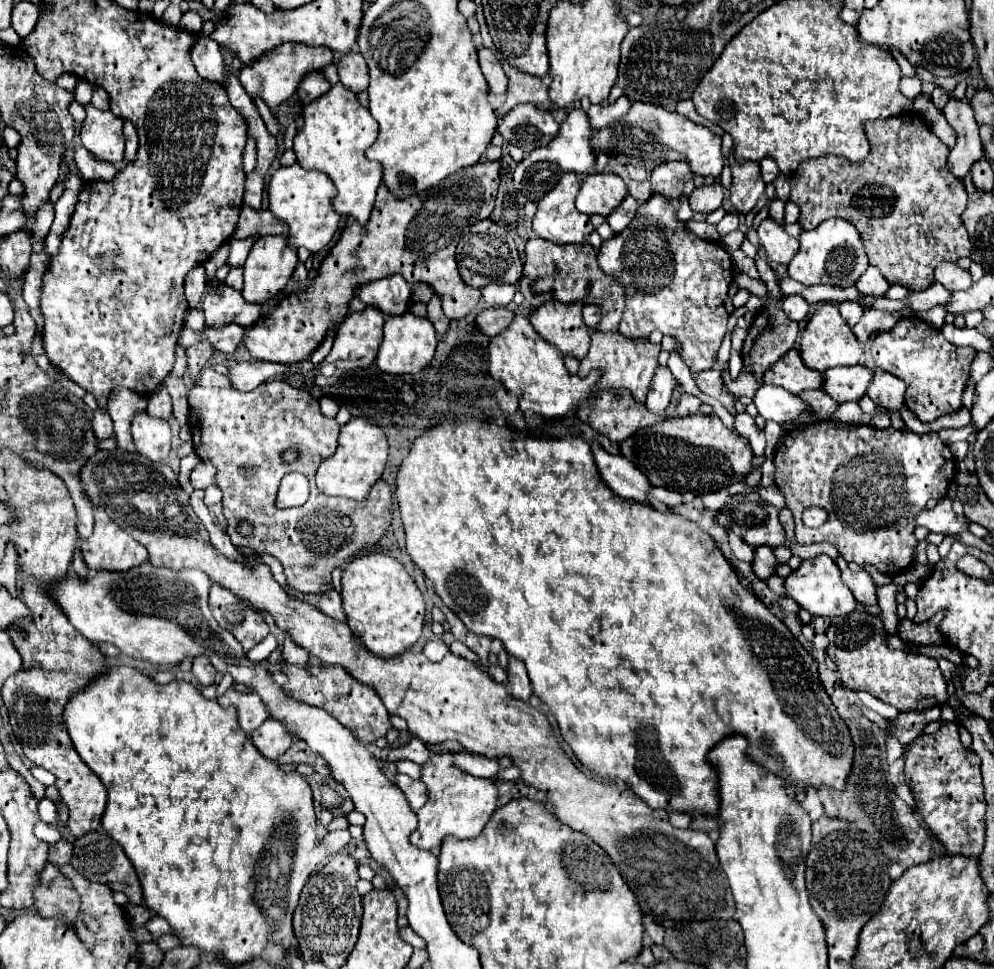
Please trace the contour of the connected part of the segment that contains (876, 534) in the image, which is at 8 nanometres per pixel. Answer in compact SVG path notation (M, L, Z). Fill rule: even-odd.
M820 420L820 422L812 422L806 426L796 426L794 430L790 430L786 434L786 438L782 440L782 444L778 446L776 454L774 454L774 480L776 480L776 488L784 494L786 498L786 508L790 508L794 522L796 522L796 540L800 544L816 544L816 542L830 542L838 548L840 556L846 558L848 562L856 562L860 566L876 566L882 574L898 574L904 568L908 568L914 562L914 550L916 550L916 538L914 538L914 518L920 510L926 508L928 500L940 500L946 496L946 488L954 478L954 468L956 468L956 460L950 454L948 446L940 440L940 436L936 432L926 432L926 434L916 434L908 428L884 428L884 430L876 430L874 426L854 426L854 424L844 424L844 422L836 422L836 420ZM808 506L822 506L828 510L828 520L824 526L820 528L806 528L802 524L802 512Z

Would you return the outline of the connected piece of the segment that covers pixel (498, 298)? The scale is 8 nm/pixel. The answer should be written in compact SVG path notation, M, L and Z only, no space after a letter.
M486 284L482 288L482 300L488 306L506 306L514 298L512 286L498 286L498 284Z

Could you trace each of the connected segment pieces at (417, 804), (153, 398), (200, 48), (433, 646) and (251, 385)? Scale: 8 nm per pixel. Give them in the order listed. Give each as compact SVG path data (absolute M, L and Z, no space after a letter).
M398 774L396 776L396 786L404 792L410 808L416 812L424 806L424 802L428 800L428 788L424 786L422 780L412 780L410 776L404 776L404 774Z
M164 384L160 386L160 390L156 390L154 394L150 394L146 412L150 416L154 416L154 418L162 418L162 420L170 418L170 414L172 414L172 402L170 402L170 394L168 394L168 390L166 390Z
M200 36L200 42L196 42L196 46L192 48L190 58L202 78L224 84L224 76L228 74L228 68L222 60L220 46L216 40L212 40L210 36Z
M430 640L430 642L424 644L422 652L430 661L441 661L450 652L450 648L446 646L444 640Z
M248 360L248 362L240 362L230 370L230 380L236 388L248 392L254 390L256 386L278 378L280 374L284 374L282 364L268 364L268 362L260 362L260 360Z

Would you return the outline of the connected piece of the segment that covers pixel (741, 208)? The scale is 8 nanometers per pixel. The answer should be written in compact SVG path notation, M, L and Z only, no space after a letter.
M730 154L730 164L732 164L732 188L730 188L730 198L732 204L738 212L746 214L754 208L756 200L764 194L764 180L760 176L760 166L756 162L746 162L738 164L734 160L734 154Z

